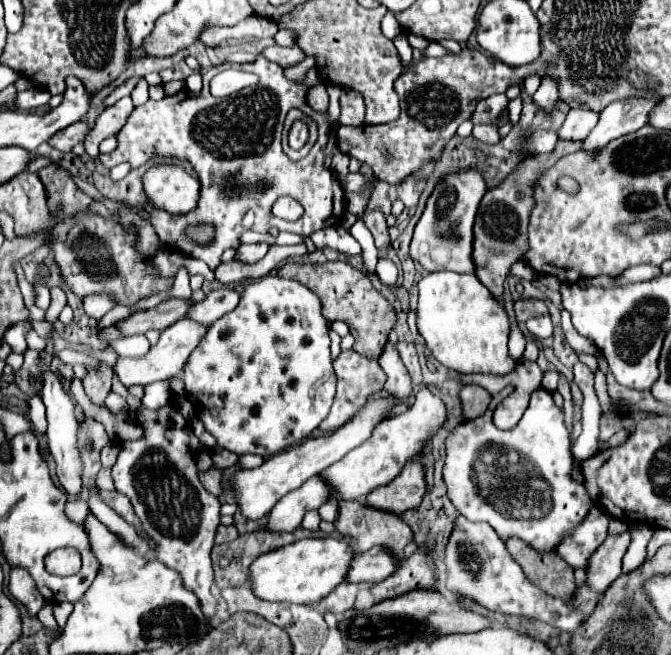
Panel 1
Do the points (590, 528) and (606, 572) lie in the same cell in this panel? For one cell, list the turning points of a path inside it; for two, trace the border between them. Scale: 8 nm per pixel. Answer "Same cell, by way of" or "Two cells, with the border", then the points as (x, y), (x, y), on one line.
Two cells, with the border (587, 572), (589, 568), (590, 558), (593, 556), (593, 553), (596, 552), (596, 550), (603, 544), (603, 541), (605, 541), (605, 539), (609, 535)

